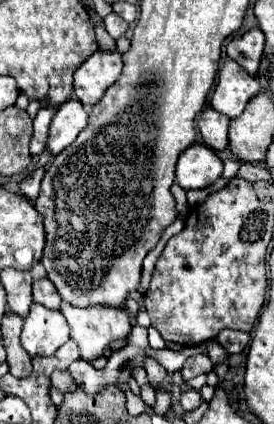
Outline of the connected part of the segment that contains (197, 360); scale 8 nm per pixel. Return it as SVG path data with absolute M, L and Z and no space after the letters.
M193 355L193 357L189 357L185 367L181 369L185 381L191 379L191 377L197 377L201 373L209 373L209 371L213 371L213 363L211 363L211 359L207 355Z

